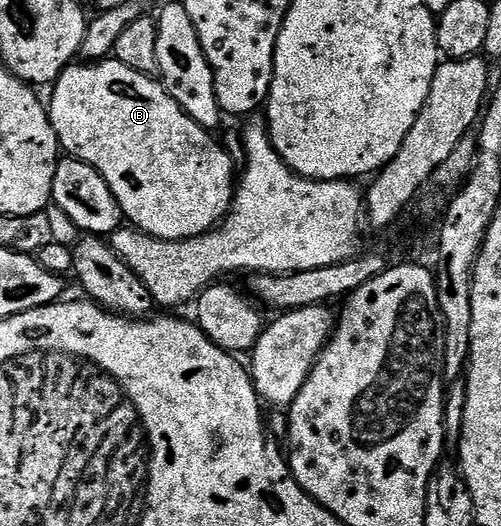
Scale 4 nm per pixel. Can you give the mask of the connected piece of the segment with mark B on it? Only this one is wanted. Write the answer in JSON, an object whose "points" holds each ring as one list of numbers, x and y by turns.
{"points":[[105,58,99,62,73,63,61,72,60,77,51,85,50,91,52,91,52,101,49,99,46,107,50,122,54,126,54,134,60,139,61,149,71,159,81,160,94,166,94,170,98,170,98,174,106,178,106,186,110,186,114,198,118,198,118,206,124,211,124,220,131,227,148,236,157,236,160,240,189,240,195,236,203,236,205,232,211,232,228,215,228,211,232,208,234,195,233,158,229,155,225,145,219,139,216,141,212,137,215,135,209,129,198,126,198,122,194,122,184,113,178,106,178,102,170,98,170,94,164,89,159,79,138,74,138,70,130,70,130,66,122,66,122,62,114,58]]}

